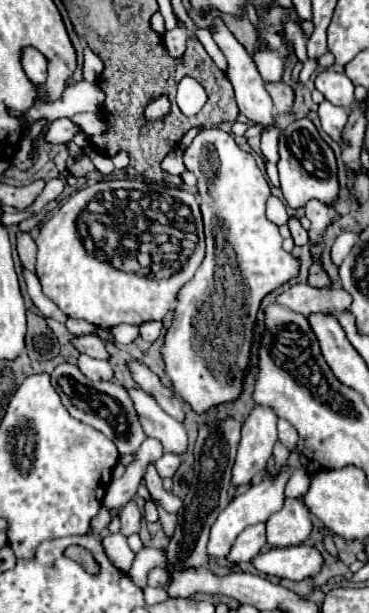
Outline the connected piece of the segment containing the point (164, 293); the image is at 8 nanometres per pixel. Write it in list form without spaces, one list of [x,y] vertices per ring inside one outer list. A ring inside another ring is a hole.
[[[144,180],[144,184],[140,184],[140,192],[136,192],[136,196],[144,196],[144,220],[160,212],[160,252],[150,258],[160,260],[160,264],[148,264],[144,276],[136,276],[136,272],[120,272],[118,268],[112,268],[112,264],[96,260],[96,256],[88,256],[88,252],[84,252],[84,244],[80,244],[80,232],[76,232],[76,216],[80,216],[80,212],[84,212],[84,208],[108,186],[116,184],[100,182],[78,190],[48,222],[42,224],[36,240],[36,276],[42,282],[44,294],[70,318],[82,318],[94,326],[106,328],[114,328],[124,322],[140,326],[150,320],[162,320],[174,308],[178,290],[192,280],[204,258],[204,228],[196,196],[176,186],[164,188],[164,184],[158,182]],[[168,244],[174,248],[172,254],[166,252]]]

